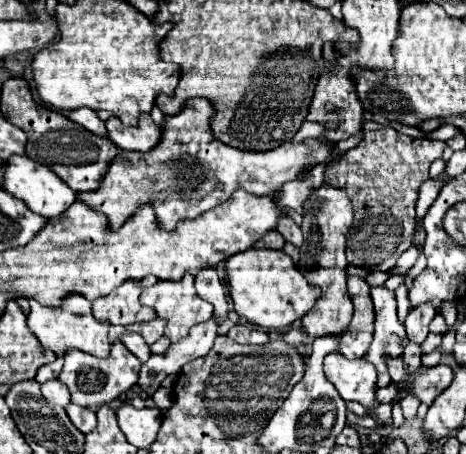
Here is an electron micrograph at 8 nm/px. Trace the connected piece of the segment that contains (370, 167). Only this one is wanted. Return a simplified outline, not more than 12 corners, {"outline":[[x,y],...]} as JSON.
{"outline":[[377,122],[333,160],[353,266],[389,270],[445,142]]}

